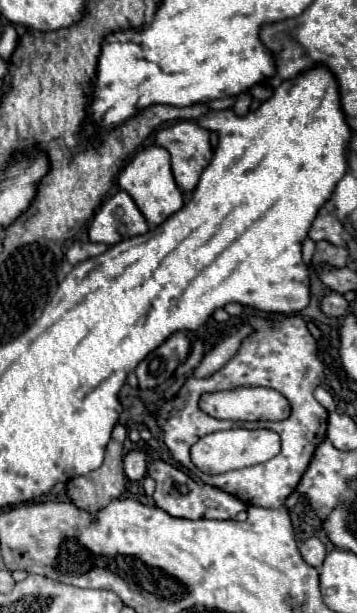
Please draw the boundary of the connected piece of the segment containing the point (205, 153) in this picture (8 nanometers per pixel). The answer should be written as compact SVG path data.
M182 120L170 128L162 128L156 136L156 144L170 152L176 184L186 192L194 190L202 170L212 158L210 130L192 120Z

